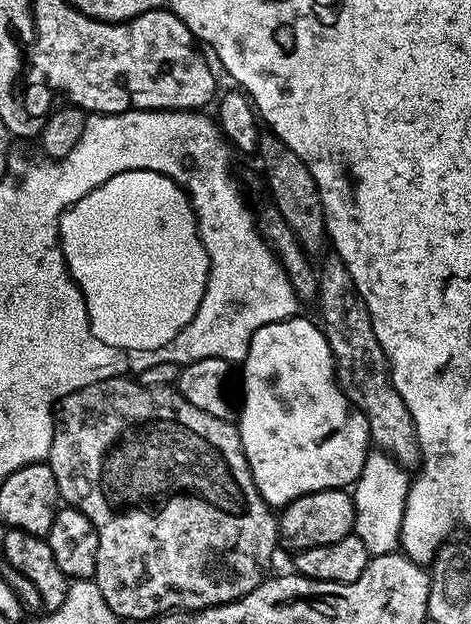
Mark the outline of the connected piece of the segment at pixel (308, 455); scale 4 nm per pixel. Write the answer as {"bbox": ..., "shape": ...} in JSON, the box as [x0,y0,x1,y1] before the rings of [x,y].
{"bbox":[238,318,370,509],"shape":[[[300,318],[283,319],[258,329],[253,339],[248,342],[248,352],[242,363],[242,368],[244,367],[244,396],[241,397],[240,403],[238,399],[240,440],[242,441],[242,449],[244,450],[246,461],[250,465],[250,473],[254,477],[254,485],[258,489],[258,493],[263,495],[269,507],[273,509],[283,509],[287,503],[302,497],[306,493],[314,493],[321,489],[351,488],[356,478],[360,476],[360,464],[366,461],[370,450],[366,417],[360,415],[358,408],[353,407],[352,402],[345,399],[344,394],[336,386],[336,368],[330,365],[330,352],[326,337],[322,334],[319,326],[312,327],[310,320]]]}

